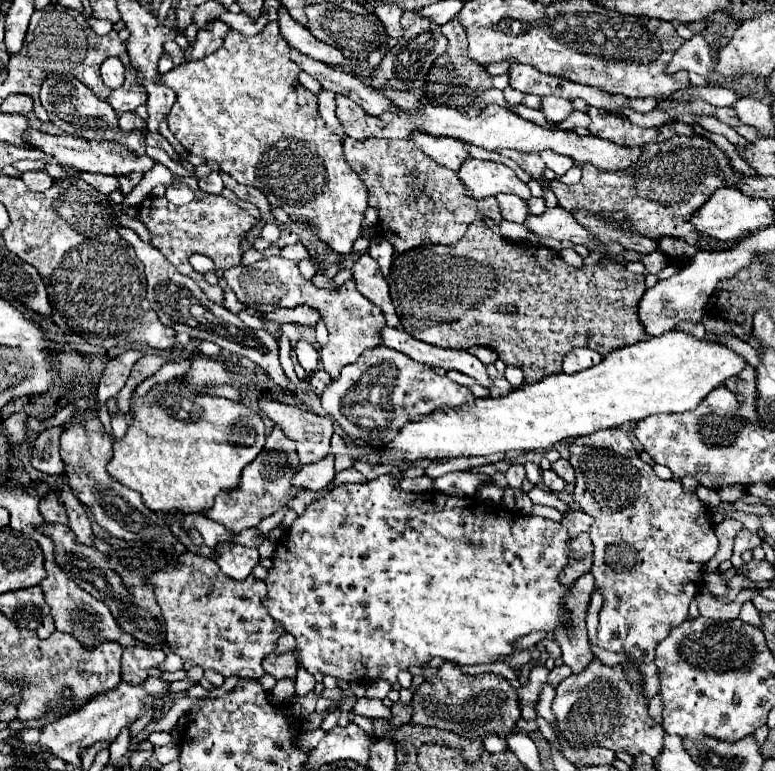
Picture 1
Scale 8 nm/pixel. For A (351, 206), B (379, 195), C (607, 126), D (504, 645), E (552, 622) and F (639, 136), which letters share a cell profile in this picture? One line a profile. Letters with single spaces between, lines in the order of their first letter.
A
B
C F
D E

